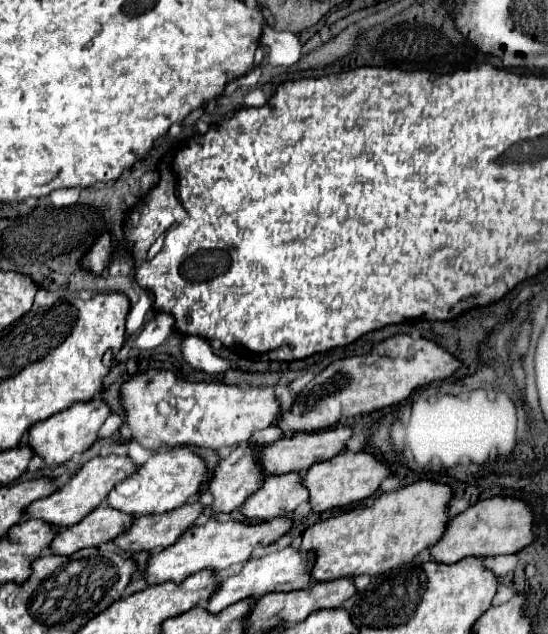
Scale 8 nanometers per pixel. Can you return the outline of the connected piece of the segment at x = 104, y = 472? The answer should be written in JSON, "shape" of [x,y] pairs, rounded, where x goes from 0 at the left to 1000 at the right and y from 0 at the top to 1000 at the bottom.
{"shape":[[[203,715],[195,721],[170,721],[137,746],[137,752],[122,765],[115,765],[97,781],[71,787],[57,800],[49,800],[49,815],[78,819],[104,834],[137,828],[137,822],[148,822],[151,815],[159,815],[159,809],[166,809],[166,803],[181,800],[195,787],[195,778],[203,778],[203,771],[210,771],[217,759],[228,759],[246,740],[254,740],[254,733],[235,718]]]}

